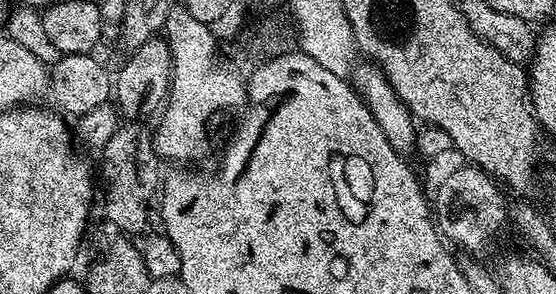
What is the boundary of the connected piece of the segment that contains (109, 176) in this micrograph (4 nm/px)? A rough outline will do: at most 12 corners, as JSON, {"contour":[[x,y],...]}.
{"contour":[[153,129],[106,142],[104,212],[117,233],[148,224],[162,184]]}

